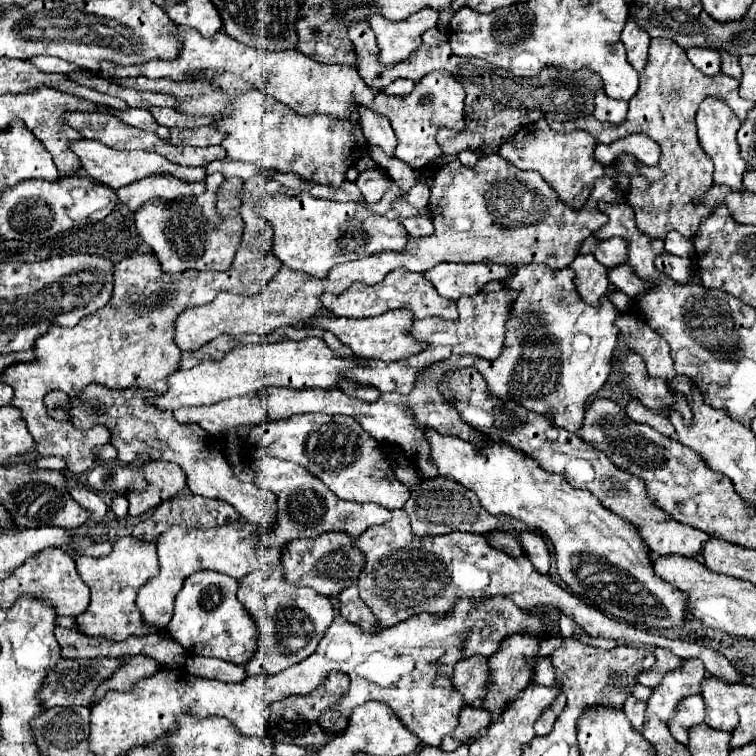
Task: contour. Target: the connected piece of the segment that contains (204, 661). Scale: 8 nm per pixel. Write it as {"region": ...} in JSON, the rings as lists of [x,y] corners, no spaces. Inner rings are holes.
{"region":[[[190,656],[186,662],[186,670],[200,678],[212,678],[220,682],[242,682],[246,678],[246,672],[238,664],[228,664],[218,658],[206,658],[206,656]]]}

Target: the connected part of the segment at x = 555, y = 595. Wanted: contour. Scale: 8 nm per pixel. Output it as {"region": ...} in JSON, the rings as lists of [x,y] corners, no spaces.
{"region":[[[394,510],[392,520],[384,526],[374,526],[354,538],[354,546],[366,558],[364,570],[360,572],[358,590],[360,598],[366,606],[376,614],[382,628],[394,626],[410,616],[428,612],[428,614],[448,614],[454,610],[456,600],[466,598],[470,602],[480,602],[492,596],[512,596],[518,608],[532,610],[534,606],[552,606],[562,610],[566,616],[574,618],[590,636],[608,636],[614,640],[624,640],[628,644],[644,644],[644,646],[660,646],[670,648],[672,654],[680,658],[700,658],[706,670],[726,682],[740,682],[742,674],[718,652],[704,648],[700,644],[668,640],[662,636],[652,636],[648,632],[640,632],[624,622],[608,618],[600,610],[588,606],[578,596],[562,590],[548,576],[542,576],[534,570],[526,556],[512,558],[492,546],[488,546],[486,538],[480,534],[468,532],[450,532],[444,536],[416,536],[410,530],[408,514],[404,510]]]}

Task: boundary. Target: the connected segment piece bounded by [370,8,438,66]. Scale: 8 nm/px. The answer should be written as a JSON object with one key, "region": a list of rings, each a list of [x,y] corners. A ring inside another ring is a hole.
{"region":[[[432,8],[418,10],[402,22],[378,20],[378,14],[374,14],[370,18],[370,28],[376,32],[380,62],[384,66],[396,66],[398,62],[404,62],[412,50],[418,50],[422,46],[422,34],[434,28],[436,22],[438,12]]]}

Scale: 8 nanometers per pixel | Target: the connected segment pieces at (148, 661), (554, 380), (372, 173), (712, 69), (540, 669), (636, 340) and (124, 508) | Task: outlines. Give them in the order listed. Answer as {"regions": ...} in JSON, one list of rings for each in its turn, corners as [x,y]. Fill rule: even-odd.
{"regions":[[[[142,654],[122,658],[122,666],[108,680],[104,680],[98,686],[92,704],[100,702],[104,698],[104,694],[110,692],[110,690],[116,690],[116,692],[132,690],[136,686],[136,682],[140,682],[144,678],[150,678],[158,670],[160,670],[160,664],[154,658],[148,658],[148,656],[142,656]]],[[[544,264],[518,266],[516,274],[506,280],[504,286],[518,292],[516,300],[510,306],[510,316],[506,322],[504,350],[496,360],[474,358],[468,366],[478,366],[494,396],[516,400],[524,408],[530,408],[538,414],[550,414],[556,426],[566,426],[568,432],[578,432],[584,418],[584,404],[594,392],[604,386],[612,370],[610,358],[618,338],[618,328],[614,326],[614,320],[620,316],[620,310],[608,300],[608,294],[600,298],[598,306],[588,306],[574,286],[572,268],[552,270]]],[[[364,170],[358,176],[356,186],[360,188],[364,200],[370,202],[370,204],[374,204],[374,202],[380,202],[380,198],[384,196],[384,192],[390,186],[390,180],[380,170]]],[[[690,48],[688,50],[690,62],[704,74],[714,76],[720,72],[720,54],[716,50],[706,50],[706,48]]],[[[542,658],[536,666],[536,674],[532,676],[532,682],[544,684],[544,686],[552,686],[554,684],[554,666],[550,662],[550,658]]],[[[646,324],[646,336],[626,336],[626,344],[632,352],[640,352],[644,356],[646,368],[650,376],[664,376],[664,378],[674,378],[674,362],[670,358],[670,346],[668,342],[652,332],[652,328]]],[[[118,494],[118,496],[114,496],[114,498],[110,500],[108,508],[110,508],[118,518],[124,518],[124,516],[128,514],[128,500],[126,500],[122,494]]]]}

